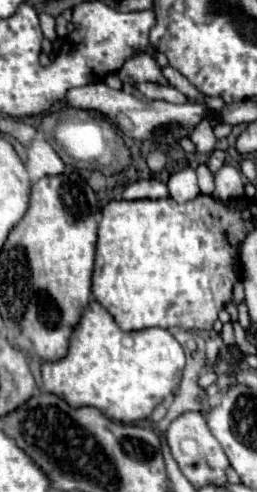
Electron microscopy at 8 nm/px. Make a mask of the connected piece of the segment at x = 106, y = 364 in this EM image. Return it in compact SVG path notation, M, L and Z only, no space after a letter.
M92 299L72 331L68 355L56 363L42 363L42 381L44 391L62 397L74 409L96 407L112 421L134 423L150 417L166 395L176 393L184 363L184 349L170 331L144 329L126 333L116 325L114 317Z

